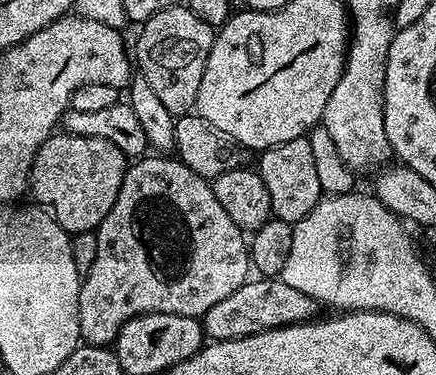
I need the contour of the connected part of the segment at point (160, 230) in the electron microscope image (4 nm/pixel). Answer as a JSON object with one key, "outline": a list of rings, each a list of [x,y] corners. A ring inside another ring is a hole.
{"outline":[[[152,156],[156,158],[141,157],[139,160],[127,167],[124,171],[124,179],[122,180],[122,188],[118,188],[118,200],[114,200],[114,208],[110,208],[110,212],[106,212],[106,216],[101,220],[99,226],[96,227],[94,233],[98,240],[98,256],[94,256],[94,264],[90,264],[90,268],[83,275],[80,283],[80,295],[78,296],[78,324],[80,325],[80,337],[87,345],[90,346],[106,346],[111,347],[115,343],[118,332],[122,328],[122,324],[126,324],[126,320],[137,318],[143,314],[177,314],[178,316],[190,316],[191,318],[203,319],[206,312],[210,312],[210,308],[214,308],[214,304],[218,304],[218,300],[226,300],[226,296],[230,296],[230,292],[238,292],[238,288],[250,278],[250,259],[248,257],[248,242],[246,241],[245,231],[238,228],[238,224],[234,224],[234,220],[230,220],[230,216],[226,216],[222,204],[218,204],[218,196],[214,196],[212,191],[212,183],[209,179],[198,176],[198,172],[190,172],[190,168],[186,168],[186,164],[175,156]]]}

